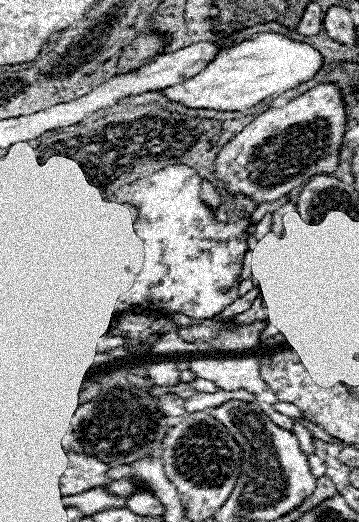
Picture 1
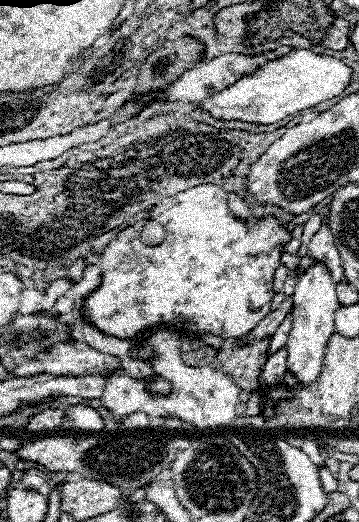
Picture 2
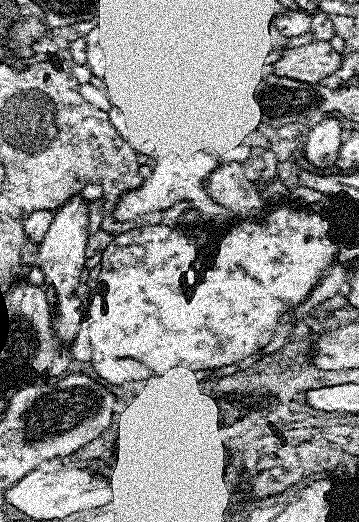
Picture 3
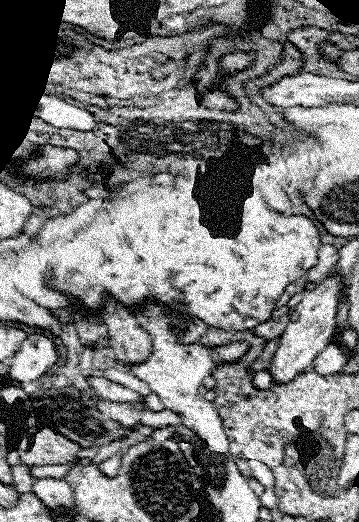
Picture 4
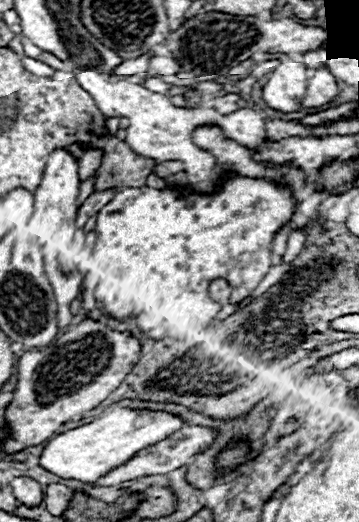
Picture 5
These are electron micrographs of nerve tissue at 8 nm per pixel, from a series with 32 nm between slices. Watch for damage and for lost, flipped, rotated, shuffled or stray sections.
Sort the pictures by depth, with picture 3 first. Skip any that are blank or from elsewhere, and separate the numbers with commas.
3, 4, 5, 2, 1

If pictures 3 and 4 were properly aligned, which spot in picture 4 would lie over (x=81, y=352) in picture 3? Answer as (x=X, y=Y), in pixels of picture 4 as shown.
(x=330, y=253)

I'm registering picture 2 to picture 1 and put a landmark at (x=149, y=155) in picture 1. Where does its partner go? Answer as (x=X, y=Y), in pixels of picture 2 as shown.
(x=175, y=172)

